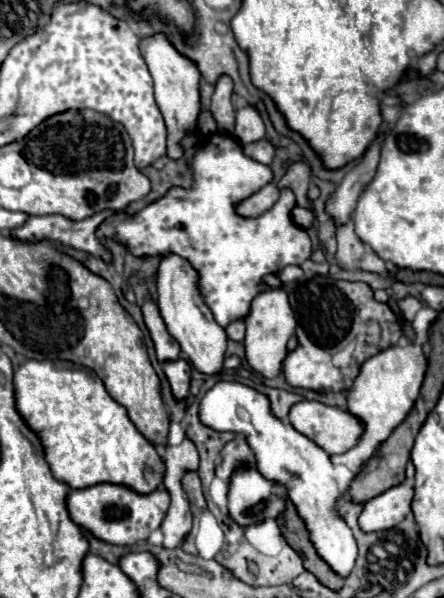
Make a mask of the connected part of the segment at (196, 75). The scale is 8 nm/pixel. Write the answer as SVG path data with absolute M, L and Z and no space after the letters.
M154 33L150 37L140 39L140 51L148 65L148 71L154 81L154 97L164 115L168 127L168 157L178 159L182 155L180 141L188 131L198 129L198 113L200 113L200 71L192 59L182 55L164 33Z

